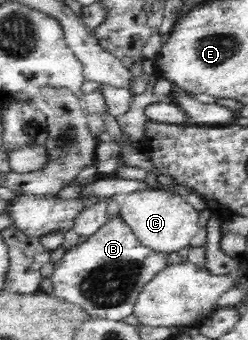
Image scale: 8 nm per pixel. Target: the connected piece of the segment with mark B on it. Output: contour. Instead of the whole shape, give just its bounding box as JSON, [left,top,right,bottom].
[50,215,168,321]

